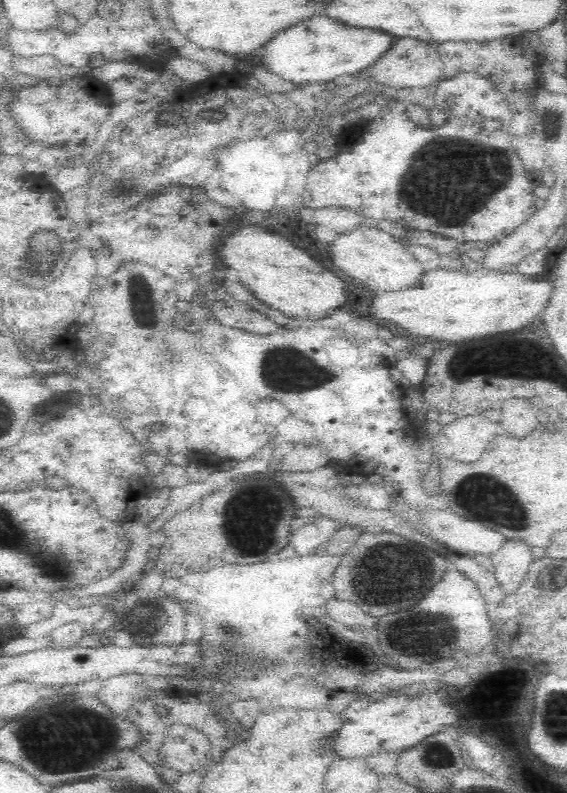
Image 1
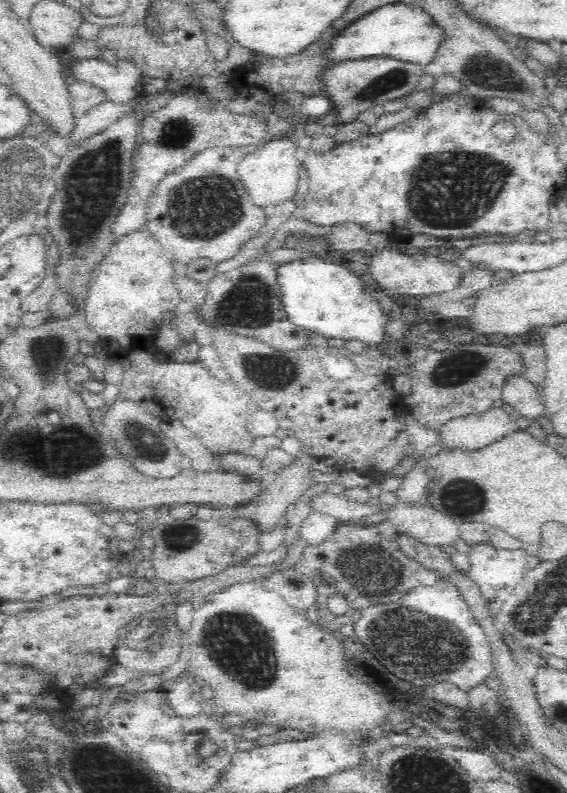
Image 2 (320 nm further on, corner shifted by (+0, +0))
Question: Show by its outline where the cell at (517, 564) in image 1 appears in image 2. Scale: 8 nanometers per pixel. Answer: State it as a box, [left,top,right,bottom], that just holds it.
[470,544,527,618]

